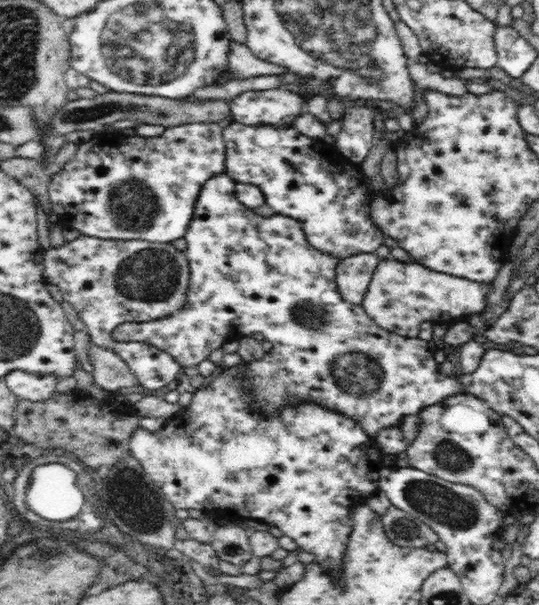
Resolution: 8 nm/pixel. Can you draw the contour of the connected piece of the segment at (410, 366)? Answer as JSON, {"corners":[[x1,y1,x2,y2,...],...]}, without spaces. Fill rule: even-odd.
{"corners":[[225,172,212,176,210,180,204,182,196,206,194,208,194,218,192,218,191,226,187,229,184,239,188,243,188,247,184,254,187,257,188,265,190,265,190,282,188,286,187,296,188,302,184,308,172,312,166,318,158,320,143,322,143,323,122,323,115,328,113,332,114,340,118,342,139,342,148,343,152,346,162,349,164,352,174,357,175,362,181,367,195,367,203,360,208,359,209,354,216,348,222,347,229,340,238,340,241,337,250,337,250,334,263,334,264,338,273,344,270,351,262,354,262,358,258,358,252,363,242,363,243,373,246,373,250,385,252,385,252,405,256,409,262,409,262,414,266,416,276,415,281,409,281,404,299,403,300,401,314,401,318,405,324,405,332,411,344,413,348,417,352,417,356,423,362,425,362,429,372,437,380,432,383,428,399,426,405,416,409,414,419,414,424,408,432,406,440,400,448,398,448,396,464,393,464,387,461,383,447,375,441,373,440,365,436,363,434,354,436,351,432,341,422,340,419,337,405,337,399,334,392,333,389,330,384,330,377,326,376,322,369,318,368,313,364,310,362,305,350,304,342,299,336,287,336,265,340,262,334,257,330,257,328,253,316,251,308,243,306,234,302,229,302,224,290,216,274,214,271,216,261,216,254,212,254,209,244,206,235,195,235,184]]}

